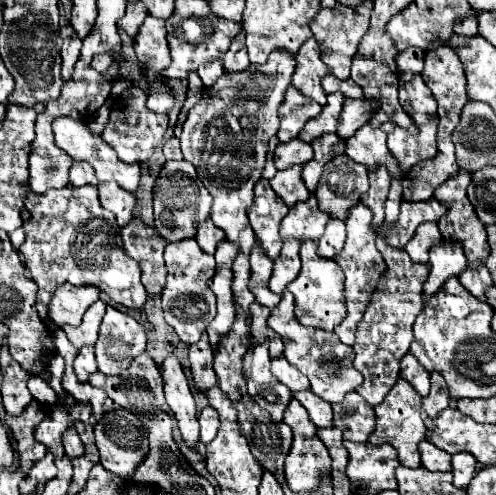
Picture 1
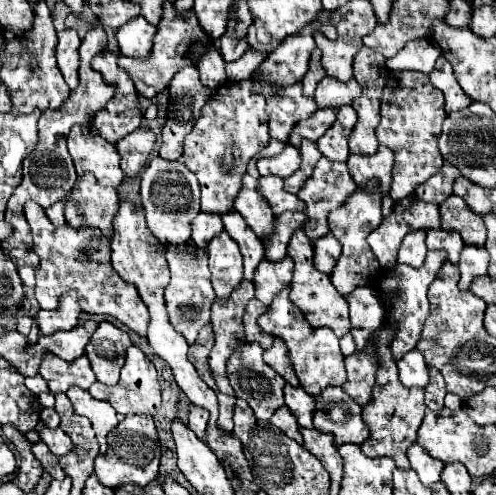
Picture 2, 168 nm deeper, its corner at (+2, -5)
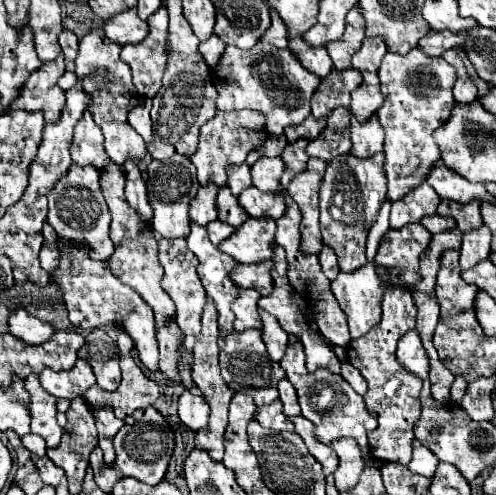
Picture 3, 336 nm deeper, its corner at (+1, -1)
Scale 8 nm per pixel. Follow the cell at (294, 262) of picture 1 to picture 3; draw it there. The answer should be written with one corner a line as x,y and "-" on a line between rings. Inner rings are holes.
262,261
262,263
252,263
252,265
238,265
232,271
232,281
244,289
256,289
260,295
268,295
270,289
274,287
274,279
270,271
274,261

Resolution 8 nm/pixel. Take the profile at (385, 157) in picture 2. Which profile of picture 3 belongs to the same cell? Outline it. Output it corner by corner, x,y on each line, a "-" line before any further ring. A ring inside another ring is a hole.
376,115
372,119
368,119
366,123
358,123
352,117
350,135
352,135
352,151
350,153
354,153
354,157
358,157
358,159
372,157
384,149
384,145
382,145
384,129
380,127

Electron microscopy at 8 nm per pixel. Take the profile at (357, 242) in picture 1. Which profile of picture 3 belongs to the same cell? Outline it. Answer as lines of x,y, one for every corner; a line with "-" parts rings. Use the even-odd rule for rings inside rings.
348,153
330,161
326,175
322,179
320,189
322,239
326,245
334,249
342,273
352,273
354,269
366,265
368,231
378,217
382,199
386,197
386,173
382,165
384,165
382,153
368,159
358,159

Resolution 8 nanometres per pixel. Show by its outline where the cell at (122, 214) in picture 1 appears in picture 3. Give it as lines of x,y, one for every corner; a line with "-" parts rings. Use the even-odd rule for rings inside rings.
72,165
68,175
62,177
48,195
48,221
56,229
58,237
72,241
88,241
94,249
90,257
108,259
114,253
114,245
108,237
110,229
110,211
100,189
100,171
92,165
80,167

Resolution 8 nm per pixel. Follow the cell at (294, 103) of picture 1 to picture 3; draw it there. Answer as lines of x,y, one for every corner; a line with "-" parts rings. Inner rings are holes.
258,41
248,51
228,45
220,59
220,65
210,73
218,89
218,109
262,111
266,115
266,131
270,135
284,135
284,127
302,123
310,115
310,99
314,95
314,89
318,89
320,85
320,79
314,73
302,69
300,61
288,49
276,49
264,41

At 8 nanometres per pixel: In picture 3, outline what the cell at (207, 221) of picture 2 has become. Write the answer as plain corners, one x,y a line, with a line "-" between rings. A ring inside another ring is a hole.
216,185
200,187
196,197
190,203
190,219
202,227
206,227
210,221
218,219
218,207
214,205
214,197
218,193

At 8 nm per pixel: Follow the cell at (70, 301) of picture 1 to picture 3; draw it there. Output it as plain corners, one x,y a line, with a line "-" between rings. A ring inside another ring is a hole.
24,309
14,311
10,315
8,323
10,323
10,329
8,329
10,333
14,333
16,337
20,337
20,339
24,339
26,343
32,343
32,345
48,341
56,331
50,323
28,315

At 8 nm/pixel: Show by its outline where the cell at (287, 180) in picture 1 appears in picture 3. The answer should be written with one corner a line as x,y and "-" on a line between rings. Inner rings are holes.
246,189
240,193
238,197
240,205
246,209
246,213
250,217
274,217
280,219
282,213
286,213
286,201
284,201
284,193
282,191
270,191
270,193
262,193
260,189

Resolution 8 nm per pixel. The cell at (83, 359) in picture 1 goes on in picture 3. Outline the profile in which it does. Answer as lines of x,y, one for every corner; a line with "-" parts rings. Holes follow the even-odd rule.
78,359
74,369
68,369
68,371
54,373
50,369
44,369
40,373
40,383
54,397
74,399
74,397
80,397
88,387
92,387
96,383
96,377
94,377
90,365
82,359

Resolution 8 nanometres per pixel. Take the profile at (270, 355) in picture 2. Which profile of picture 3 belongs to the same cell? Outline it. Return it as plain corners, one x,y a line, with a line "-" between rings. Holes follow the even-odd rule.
260,309
260,319
262,319
262,339
266,343
266,349
274,361
280,361
288,349
288,333
278,325
278,321

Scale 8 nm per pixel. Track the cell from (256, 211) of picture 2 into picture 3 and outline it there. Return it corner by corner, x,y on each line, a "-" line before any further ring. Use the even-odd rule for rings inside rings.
232,165
228,169
228,187
232,191
234,197
238,197
242,193
242,189
252,185
252,177
250,177
250,167
244,165

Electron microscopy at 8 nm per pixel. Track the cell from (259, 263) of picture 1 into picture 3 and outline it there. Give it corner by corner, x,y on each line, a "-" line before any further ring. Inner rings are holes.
222,187
218,191
218,219
232,225
234,229
238,229
242,225
242,221
246,221
246,211
238,205
238,199
230,193
228,187

